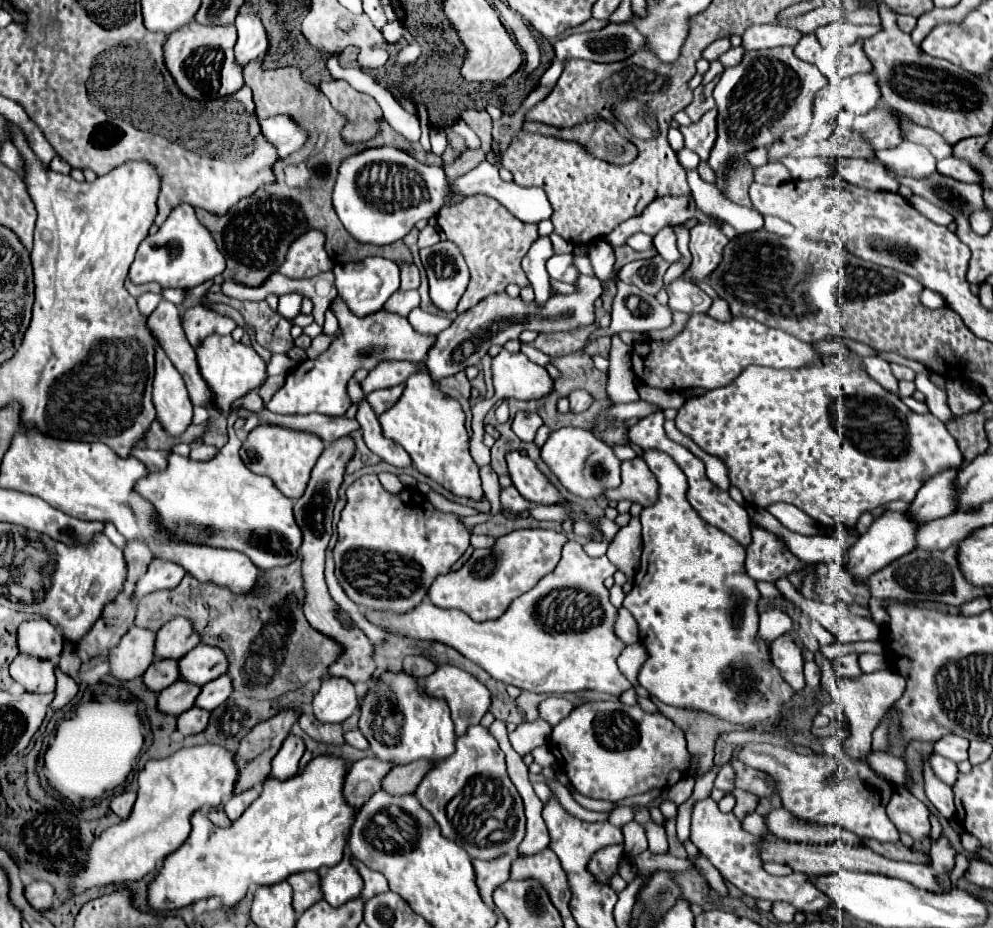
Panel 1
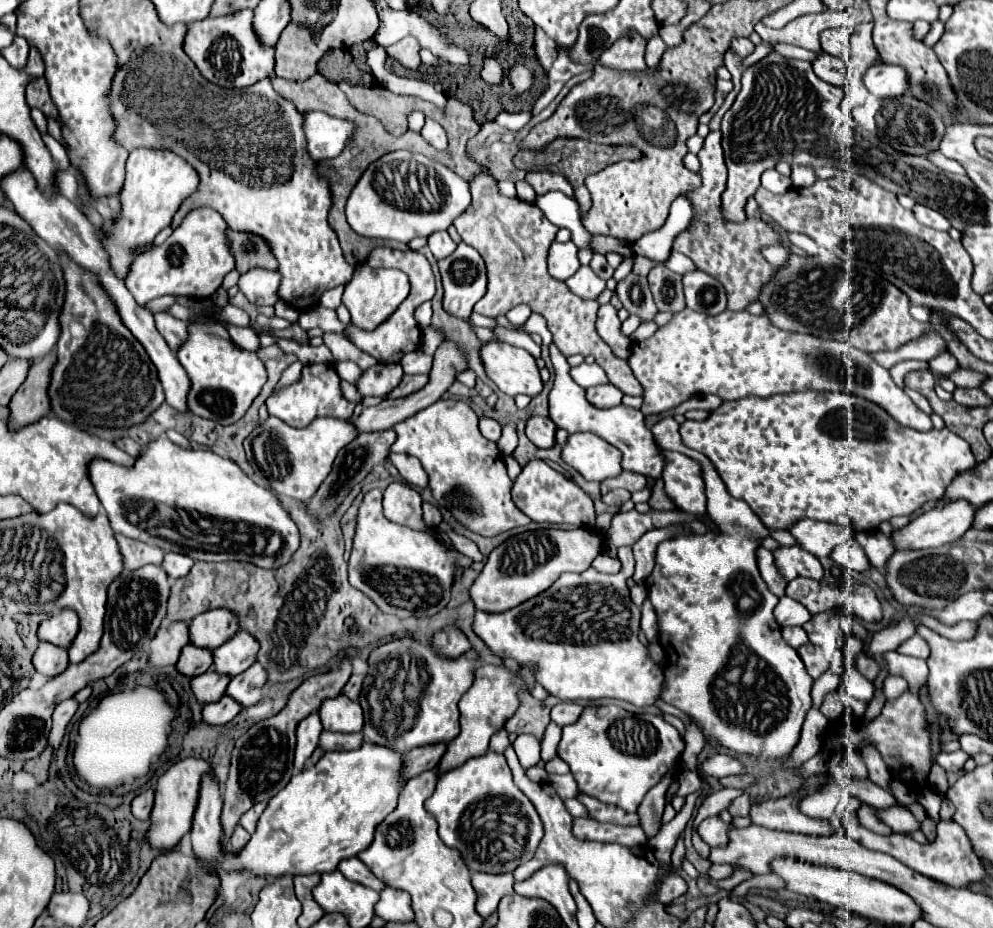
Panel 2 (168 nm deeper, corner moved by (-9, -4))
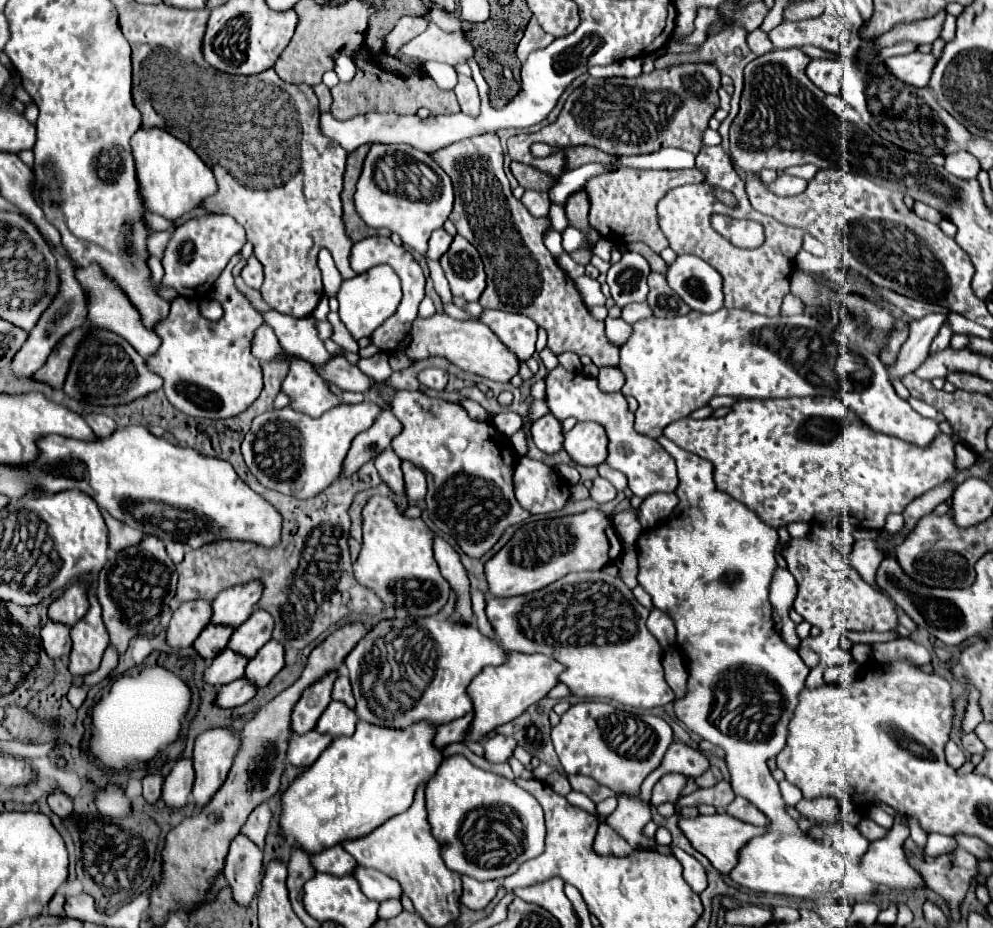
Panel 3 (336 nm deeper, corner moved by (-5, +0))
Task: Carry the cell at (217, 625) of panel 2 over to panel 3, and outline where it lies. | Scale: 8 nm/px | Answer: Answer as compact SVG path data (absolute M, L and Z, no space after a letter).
M259 581L225 589L213 601L211 623L239 627L253 613L257 601L261 599L261 593L263 593L263 583Z

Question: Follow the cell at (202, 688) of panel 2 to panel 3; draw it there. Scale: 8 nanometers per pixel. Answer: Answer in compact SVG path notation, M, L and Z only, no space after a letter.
M225 649L213 659L211 667L207 667L205 683L209 683L209 685L231 683L231 681L243 677L247 663L249 663L249 659L245 655L239 655L231 649Z

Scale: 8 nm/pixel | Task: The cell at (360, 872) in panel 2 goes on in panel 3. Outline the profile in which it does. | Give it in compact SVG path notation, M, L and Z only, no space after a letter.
M339 845L339 847L327 847L327 851L321 851L319 855L309 855L315 871L331 873L331 875L349 875L355 869L355 859Z

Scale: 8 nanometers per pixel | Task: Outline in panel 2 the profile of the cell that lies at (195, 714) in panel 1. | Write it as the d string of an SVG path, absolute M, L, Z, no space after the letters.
M223 695L219 701L207 703L201 715L203 715L203 723L207 725L223 725L223 723L229 723L239 711L241 711L241 705L235 703L235 699L231 699L229 695Z

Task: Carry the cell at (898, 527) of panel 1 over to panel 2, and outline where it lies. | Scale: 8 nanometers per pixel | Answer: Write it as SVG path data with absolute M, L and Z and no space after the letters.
M955 501L941 509L931 509L909 521L905 527L895 529L891 533L893 547L895 551L919 551L953 543L971 527L973 515L975 507L965 501Z

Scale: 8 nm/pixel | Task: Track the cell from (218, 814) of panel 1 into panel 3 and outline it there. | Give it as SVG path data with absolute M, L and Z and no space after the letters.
M237 835L231 843L223 875L233 891L233 901L241 907L249 907L249 903L257 897L261 889L261 873L263 873L263 851L251 843L245 835Z

